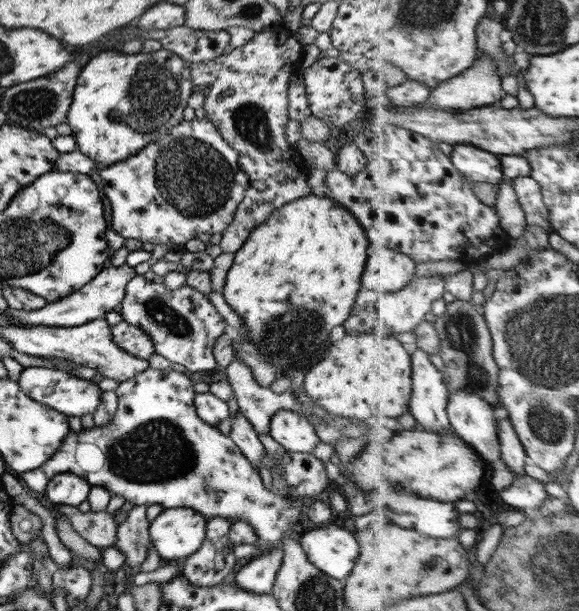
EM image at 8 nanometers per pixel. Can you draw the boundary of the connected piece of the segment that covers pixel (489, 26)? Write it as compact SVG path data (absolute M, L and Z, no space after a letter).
M484 18L477 27L482 53L491 55L498 62L500 73L505 78L508 74L512 74L512 67L514 67L512 63L516 59L513 56L508 56L502 47L500 33L504 29L502 23L491 18Z

